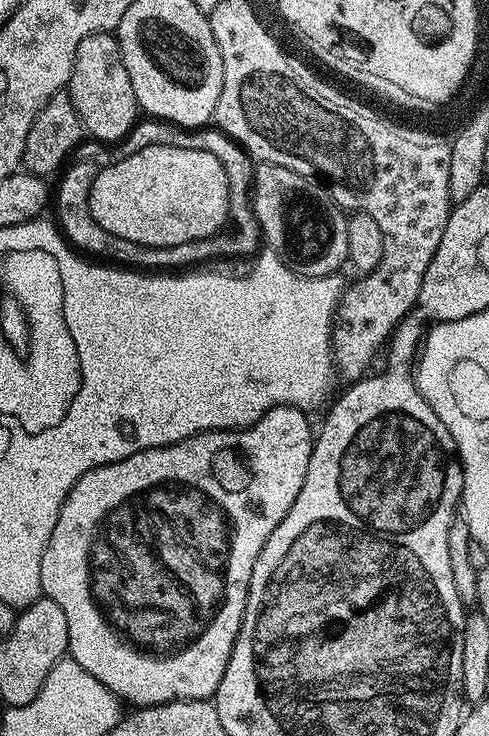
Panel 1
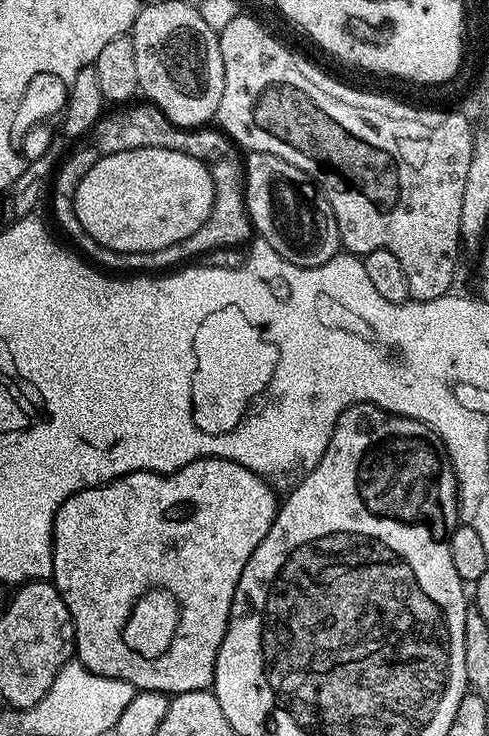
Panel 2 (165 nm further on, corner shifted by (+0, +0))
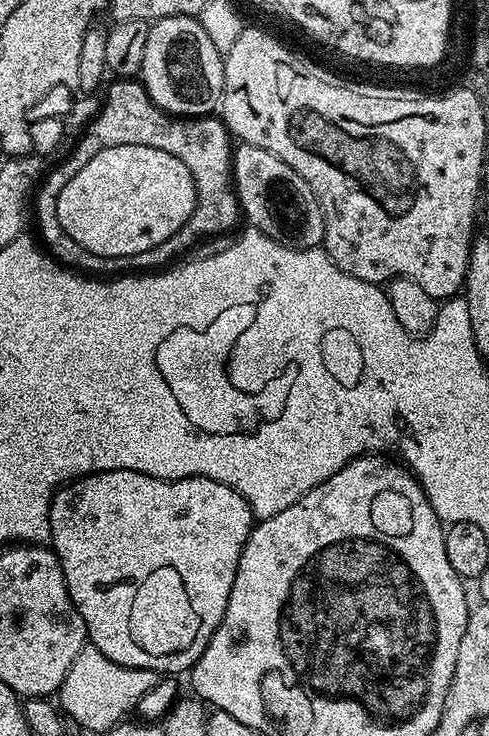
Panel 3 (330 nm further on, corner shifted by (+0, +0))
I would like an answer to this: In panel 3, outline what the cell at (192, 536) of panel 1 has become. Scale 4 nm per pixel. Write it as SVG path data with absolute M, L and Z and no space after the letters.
M134 470L93 472L63 485L53 496L50 547L62 566L66 590L82 614L88 640L110 662L161 674L187 673L226 614L234 574L253 527L254 517L242 494L205 476L159 480Z

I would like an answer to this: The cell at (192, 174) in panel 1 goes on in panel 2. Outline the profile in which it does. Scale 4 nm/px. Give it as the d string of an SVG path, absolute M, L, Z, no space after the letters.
M143 148L126 150L122 154L101 155L94 166L86 170L86 176L78 183L72 198L73 210L82 224L82 230L86 230L94 242L115 252L153 252L190 238L190 234L194 234L194 230L208 220L216 200L208 165L194 158L191 152L165 148Z

